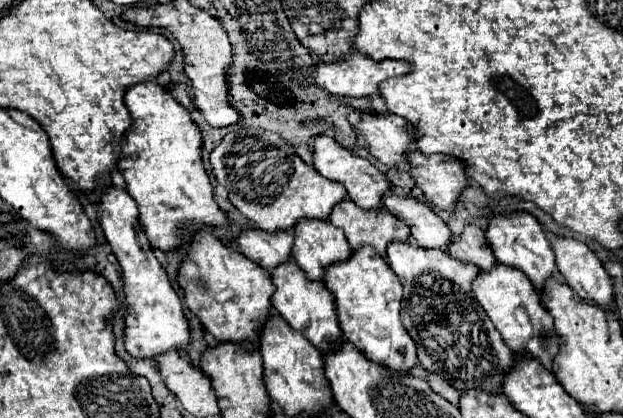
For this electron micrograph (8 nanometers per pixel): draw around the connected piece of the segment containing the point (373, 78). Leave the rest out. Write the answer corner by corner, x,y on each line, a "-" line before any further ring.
355,52
351,54
347,60
341,60
337,64
325,64
325,62
319,62
317,70
315,70
315,82
325,88
327,92
335,94
335,96
355,96
355,98
363,98
363,96
371,96
371,94
377,94
379,92
379,84
387,78
393,78
393,76
405,76
413,70
411,64
403,62
403,60
381,60
381,62
375,62
371,60
369,56
361,54
361,52

